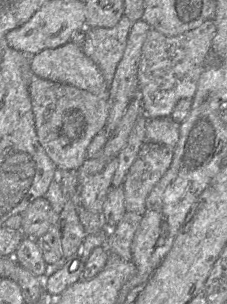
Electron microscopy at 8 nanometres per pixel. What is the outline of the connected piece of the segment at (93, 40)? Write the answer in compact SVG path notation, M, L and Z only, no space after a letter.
M122 16L114 27L87 28L81 44L82 51L101 71L110 86L124 54L132 22Z

